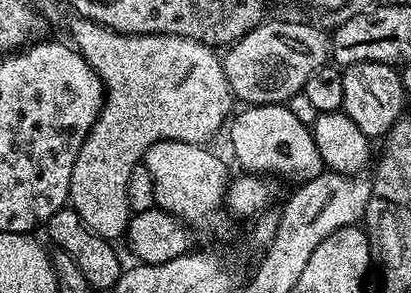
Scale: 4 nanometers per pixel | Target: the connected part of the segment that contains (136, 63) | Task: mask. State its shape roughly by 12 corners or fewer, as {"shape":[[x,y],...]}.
{"shape":[[75,16],[104,86],[69,208],[114,243],[128,175],[161,141],[209,146],[235,112],[196,39]]}

